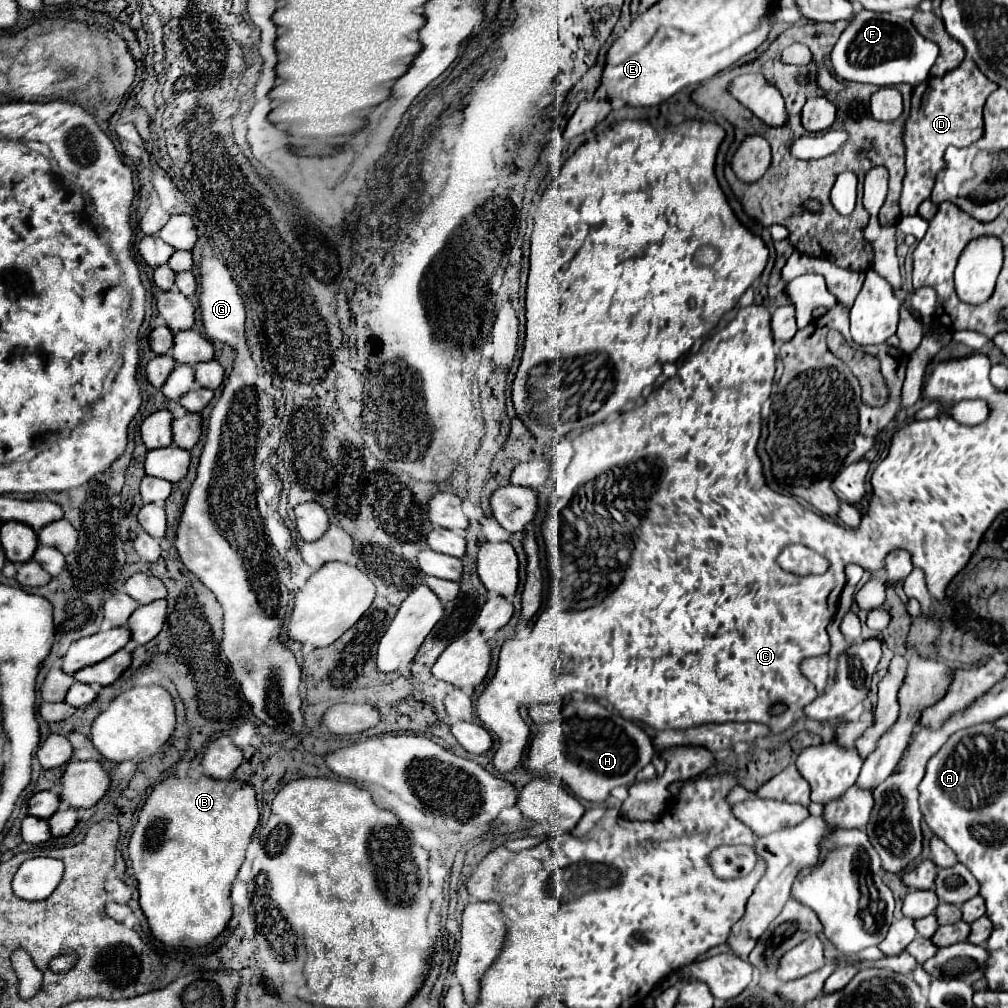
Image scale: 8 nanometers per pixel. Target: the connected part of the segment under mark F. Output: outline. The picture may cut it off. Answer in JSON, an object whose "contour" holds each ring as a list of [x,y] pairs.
{"contour":[[[859,11],[853,15],[839,41],[831,51],[831,63],[835,77],[853,83],[871,83],[877,87],[885,85],[917,85],[929,77],[929,69],[933,67],[939,55],[939,47],[921,37],[911,21],[893,15],[893,13],[875,13],[875,11]]]}

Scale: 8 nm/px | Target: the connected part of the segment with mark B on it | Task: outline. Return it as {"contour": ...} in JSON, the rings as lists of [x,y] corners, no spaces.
{"contour":[[[169,777],[153,789],[131,835],[129,859],[139,883],[139,905],[157,941],[171,947],[199,949],[213,943],[227,929],[233,915],[229,899],[231,885],[245,861],[245,851],[257,823],[259,807],[255,791],[249,783],[237,779],[217,781],[207,777]]]}

